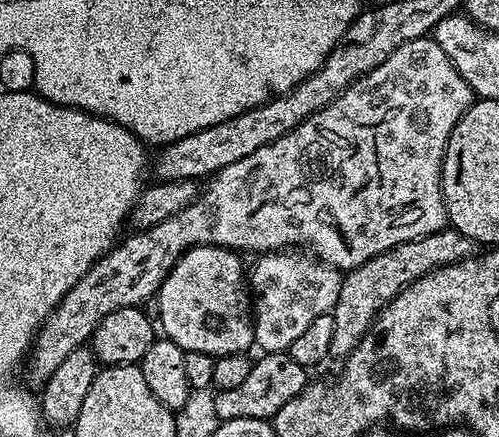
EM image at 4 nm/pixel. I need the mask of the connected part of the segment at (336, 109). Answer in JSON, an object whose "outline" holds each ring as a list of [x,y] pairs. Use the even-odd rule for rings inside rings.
{"outline":[[[423,36],[414,38],[410,42],[402,42],[402,46],[398,46],[394,50],[394,54],[390,54],[390,58],[386,58],[386,62],[382,62],[382,66],[374,66],[374,70],[370,70],[365,76],[354,81],[339,96],[335,96],[326,107],[315,112],[313,116],[307,116],[298,126],[294,126],[294,130],[290,130],[290,134],[282,134],[282,138],[278,138],[273,144],[262,146],[262,150],[254,150],[254,154],[249,154],[247,158],[241,158],[230,166],[222,166],[222,170],[207,177],[206,183],[199,189],[196,200],[190,202],[190,206],[186,206],[186,210],[174,214],[174,218],[166,218],[166,222],[162,222],[158,226],[133,231],[131,233],[133,236],[126,237],[127,235],[125,235],[103,258],[94,262],[94,266],[90,266],[88,273],[65,294],[60,305],[47,316],[44,325],[40,327],[35,340],[32,341],[30,355],[26,360],[26,380],[27,372],[29,380],[27,383],[36,384],[36,386],[45,384],[48,376],[54,374],[54,370],[58,370],[58,366],[62,366],[62,361],[71,352],[85,347],[91,341],[94,330],[100,325],[102,318],[106,318],[106,314],[114,314],[114,310],[123,308],[135,308],[153,299],[159,293],[162,282],[168,276],[168,271],[176,265],[183,252],[188,251],[189,248],[216,246],[240,252],[254,251],[257,254],[297,248],[307,250],[315,259],[324,261],[334,269],[347,270],[362,266],[362,262],[366,262],[402,242],[410,242],[422,238],[426,234],[440,232],[448,224],[444,195],[440,185],[444,151],[454,126],[458,126],[458,122],[473,103],[474,93],[470,90],[470,86],[462,78],[462,74],[458,74],[458,70],[454,70],[450,58],[446,58],[446,50],[442,50],[442,46],[438,46],[436,40]],[[324,216],[332,219],[332,224],[340,231],[340,236],[324,236]]]}

